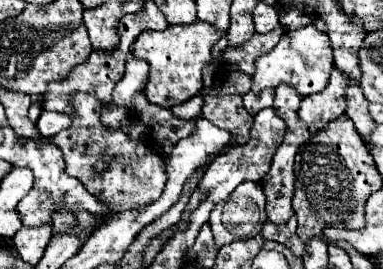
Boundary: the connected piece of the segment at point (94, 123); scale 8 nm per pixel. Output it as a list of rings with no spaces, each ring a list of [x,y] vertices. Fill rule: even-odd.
[[[76,93],[72,97],[72,109],[74,125],[70,125],[66,133],[58,133],[54,137],[54,145],[58,145],[64,153],[66,173],[76,177],[88,189],[88,193],[106,203],[114,213],[140,209],[154,203],[162,195],[168,179],[162,155],[158,155],[146,141],[134,141],[124,131],[104,127],[100,121],[102,105],[96,97],[88,93]],[[98,161],[104,161],[108,165],[106,171],[96,173],[94,165]]]

